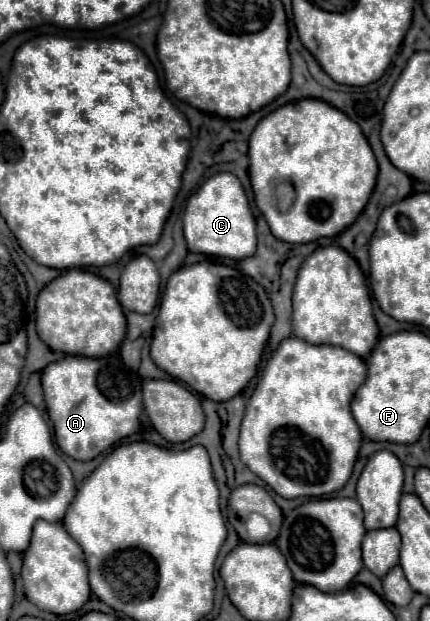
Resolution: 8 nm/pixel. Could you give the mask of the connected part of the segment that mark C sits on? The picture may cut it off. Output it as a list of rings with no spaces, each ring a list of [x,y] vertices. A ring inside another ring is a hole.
[[[219,172],[209,180],[205,180],[205,184],[187,202],[183,216],[183,234],[189,252],[233,260],[241,260],[255,254],[257,248],[255,218],[237,176],[229,172]]]

